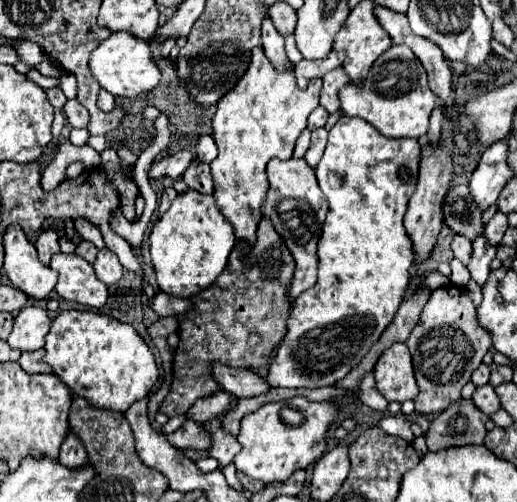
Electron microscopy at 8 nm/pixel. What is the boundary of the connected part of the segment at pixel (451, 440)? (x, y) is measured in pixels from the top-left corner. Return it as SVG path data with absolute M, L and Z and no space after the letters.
M462 401L460 405L450 405L434 421L426 435L430 451L440 451L448 447L482 445L486 437L484 423L488 415L472 405L472 401Z

